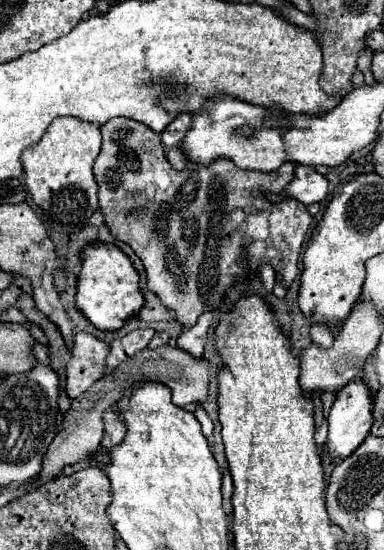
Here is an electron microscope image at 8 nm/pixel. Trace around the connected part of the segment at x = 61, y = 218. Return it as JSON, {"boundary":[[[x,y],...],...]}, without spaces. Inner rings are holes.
{"boundary":[[[65,116],[53,120],[45,136],[23,154],[25,182],[35,204],[43,210],[53,230],[79,232],[97,210],[97,182],[93,178],[93,160],[101,148],[101,128],[91,122]]]}

